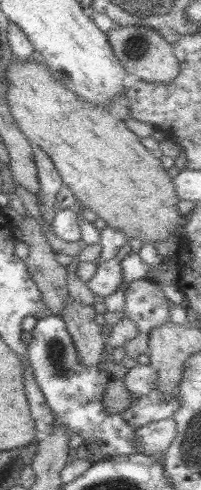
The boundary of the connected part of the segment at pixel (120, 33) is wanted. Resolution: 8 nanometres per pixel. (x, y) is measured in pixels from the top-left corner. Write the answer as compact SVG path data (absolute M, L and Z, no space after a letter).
M114 26L106 32L114 55L119 59L128 74L133 74L143 82L167 84L180 71L179 61L175 56L172 44L161 34L148 26Z

